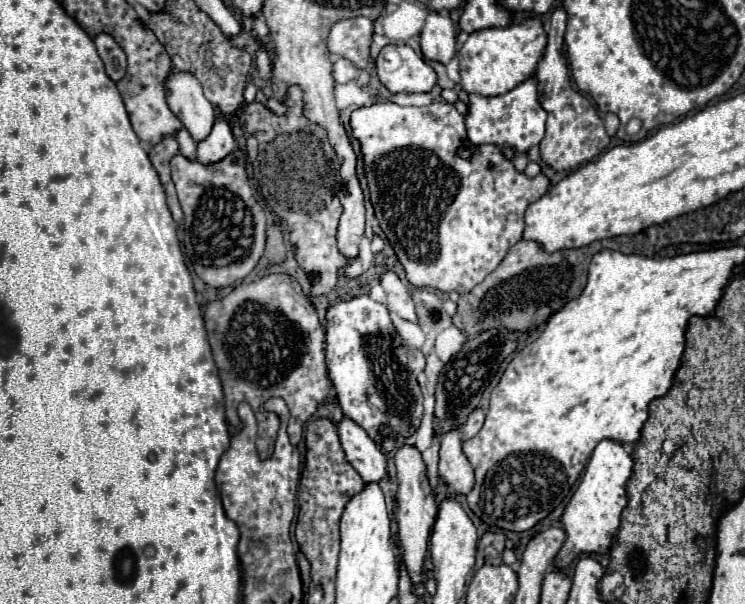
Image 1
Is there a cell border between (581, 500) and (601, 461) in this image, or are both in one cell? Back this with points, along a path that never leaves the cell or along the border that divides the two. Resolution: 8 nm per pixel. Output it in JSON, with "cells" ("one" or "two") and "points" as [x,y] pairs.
{"cells":"one","points":[[592,488]]}

